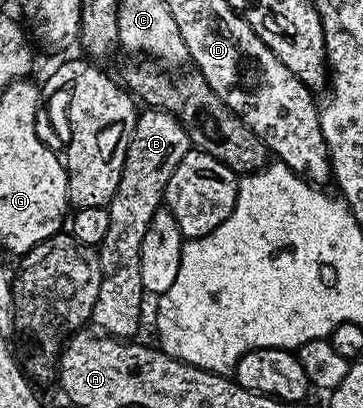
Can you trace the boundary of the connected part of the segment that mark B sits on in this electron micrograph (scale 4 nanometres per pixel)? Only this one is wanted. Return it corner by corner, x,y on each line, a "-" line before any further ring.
146,107
139,112
134,130
130,132
120,183
108,206
108,235
104,235
98,249
103,275
92,321
107,335
130,339
138,329
138,316
142,313
144,298
140,283
140,243
144,243
144,231
152,223
152,215
163,208
168,179
172,179
176,163
180,163
191,148
190,134
177,117
155,108

